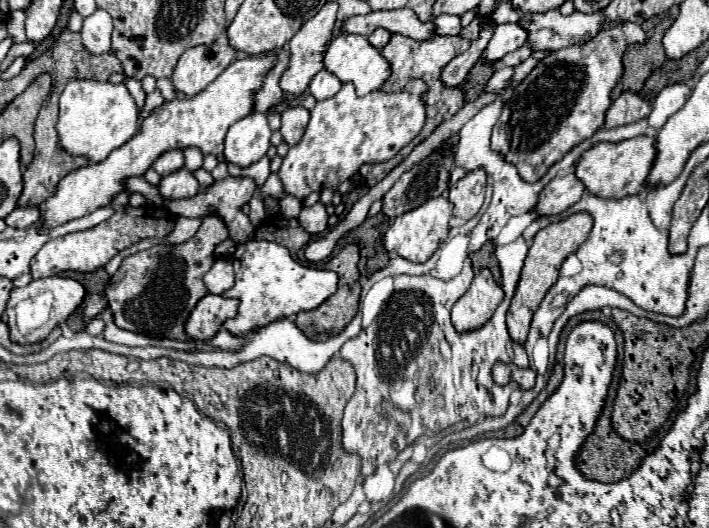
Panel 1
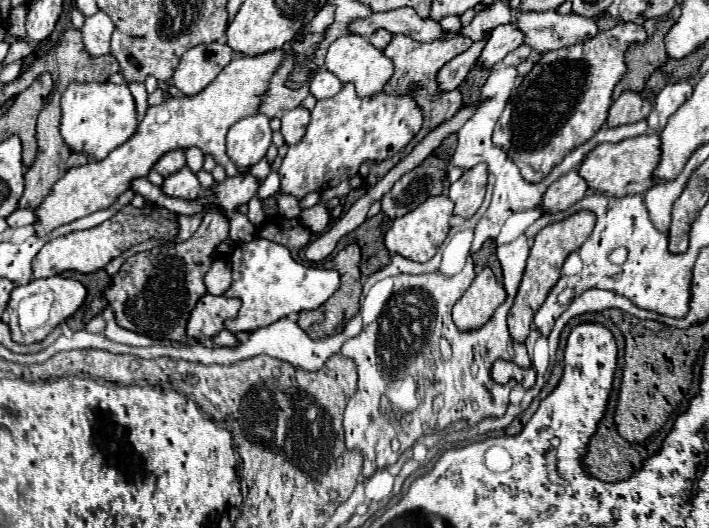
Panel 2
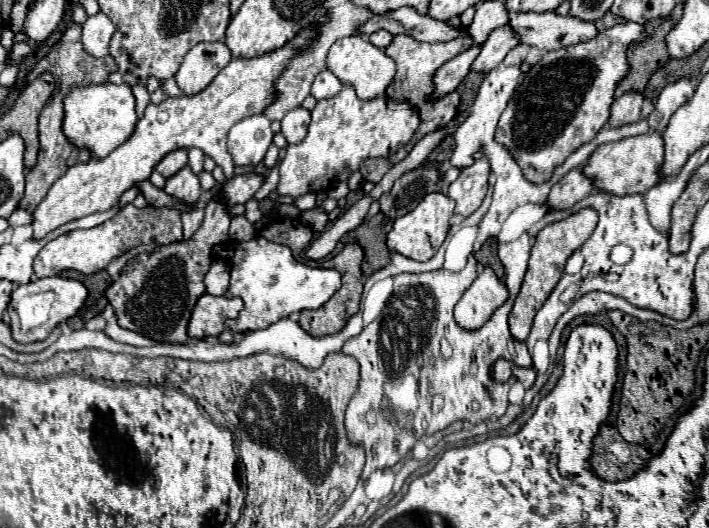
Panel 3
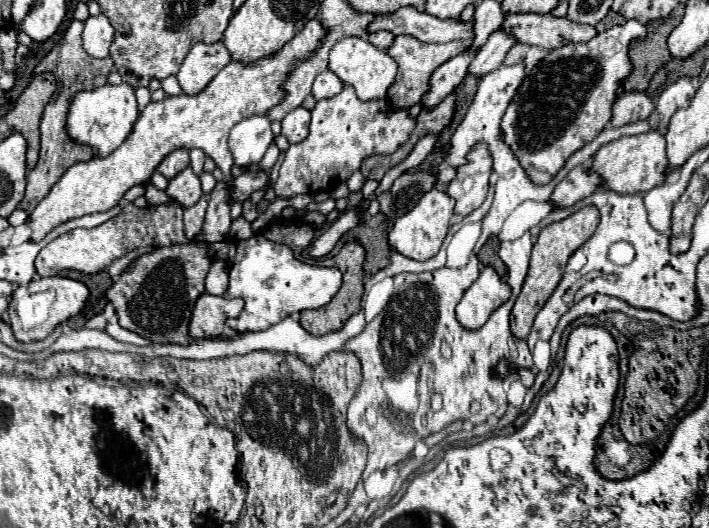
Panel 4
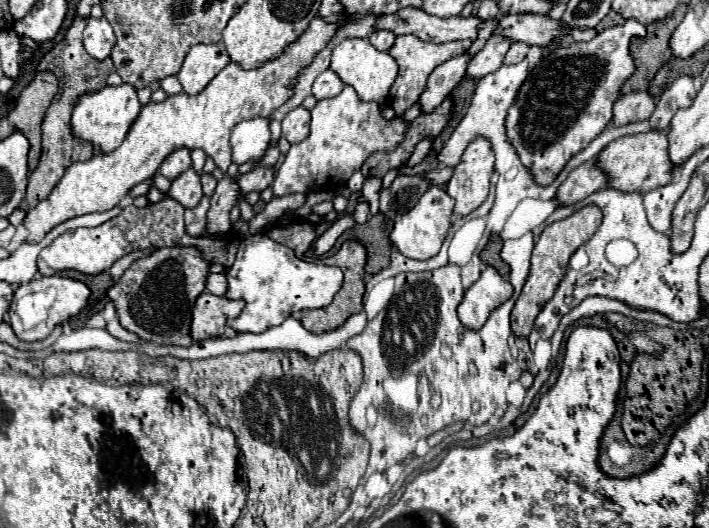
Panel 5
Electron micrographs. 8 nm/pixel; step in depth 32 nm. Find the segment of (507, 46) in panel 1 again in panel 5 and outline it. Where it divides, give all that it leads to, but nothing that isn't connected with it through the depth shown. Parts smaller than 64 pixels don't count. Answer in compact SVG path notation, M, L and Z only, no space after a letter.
M492 34L486 42L486 46L470 60L468 64L468 70L466 74L480 80L482 76L498 70L502 66L502 60L510 48L512 40L506 38L506 36L500 36L500 34Z

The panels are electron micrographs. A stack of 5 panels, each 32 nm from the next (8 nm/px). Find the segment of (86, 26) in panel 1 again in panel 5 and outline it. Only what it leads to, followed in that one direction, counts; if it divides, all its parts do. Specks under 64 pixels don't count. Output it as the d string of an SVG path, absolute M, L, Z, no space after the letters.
M104 16L88 18L86 30L84 30L84 48L92 58L96 58L96 60L108 58L114 42L116 42L114 30Z

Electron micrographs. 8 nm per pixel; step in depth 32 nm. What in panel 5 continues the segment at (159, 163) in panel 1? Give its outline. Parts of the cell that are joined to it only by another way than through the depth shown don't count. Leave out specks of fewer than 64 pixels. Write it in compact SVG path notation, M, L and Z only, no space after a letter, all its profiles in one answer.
M180 148L180 150L174 150L158 168L158 172L162 176L166 176L168 180L174 180L180 172L188 170L192 166L192 160L190 160L190 150L188 148Z

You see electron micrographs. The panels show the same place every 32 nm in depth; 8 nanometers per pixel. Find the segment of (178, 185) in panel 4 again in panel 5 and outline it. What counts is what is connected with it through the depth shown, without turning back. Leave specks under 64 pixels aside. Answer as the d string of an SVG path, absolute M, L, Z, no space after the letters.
M188 168L178 178L172 180L168 196L174 198L176 202L180 202L184 208L194 208L200 202L200 198L202 198L200 176L192 168Z

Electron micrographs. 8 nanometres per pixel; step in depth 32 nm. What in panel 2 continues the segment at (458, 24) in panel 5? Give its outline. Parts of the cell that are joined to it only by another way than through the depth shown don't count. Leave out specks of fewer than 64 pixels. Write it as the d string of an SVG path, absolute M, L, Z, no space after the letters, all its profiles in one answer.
M412 8L374 12L368 18L352 20L348 24L348 28L350 28L350 32L360 34L360 36L370 36L374 30L384 28L392 34L404 34L404 36L410 36L418 42L432 42L436 38L452 36L452 34L444 34L436 20L432 20L432 18L422 20L420 16L416 16L416 12Z

